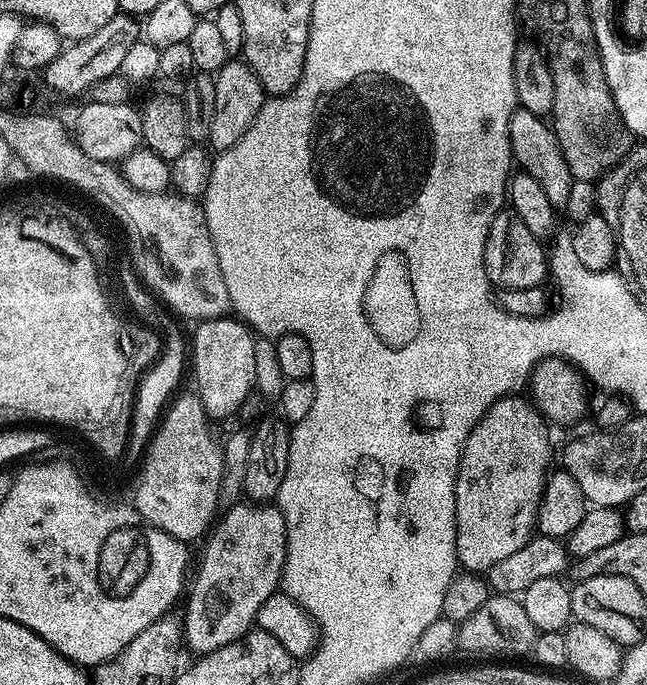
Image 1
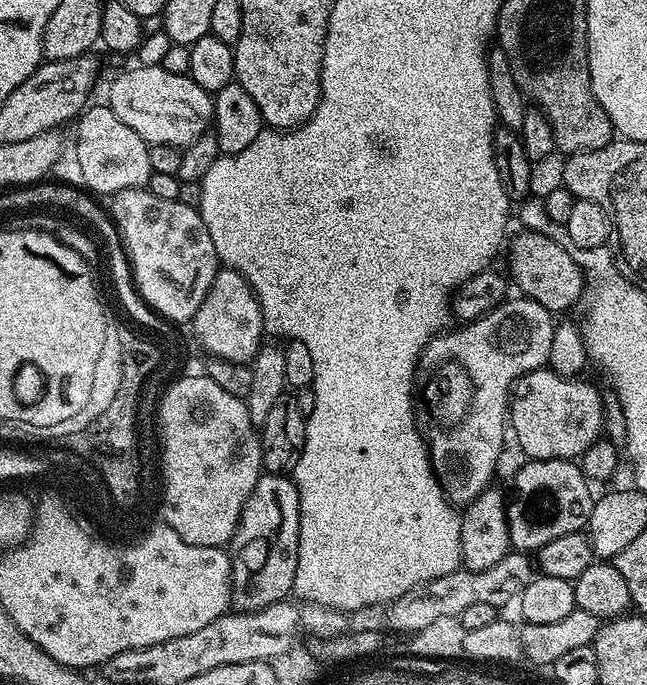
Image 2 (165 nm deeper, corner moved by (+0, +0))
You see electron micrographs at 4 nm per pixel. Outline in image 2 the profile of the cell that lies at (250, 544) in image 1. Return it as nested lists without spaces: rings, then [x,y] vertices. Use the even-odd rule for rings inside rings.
[[[264,474],[254,486],[230,541],[232,604],[241,612],[256,612],[292,592],[298,566],[300,499],[295,480],[284,474]]]

